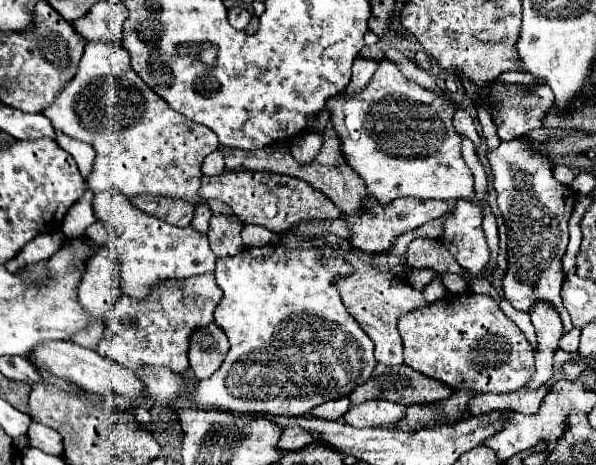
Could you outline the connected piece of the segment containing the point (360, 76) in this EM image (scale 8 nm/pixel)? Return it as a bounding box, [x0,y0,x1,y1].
[342,59,378,95]

